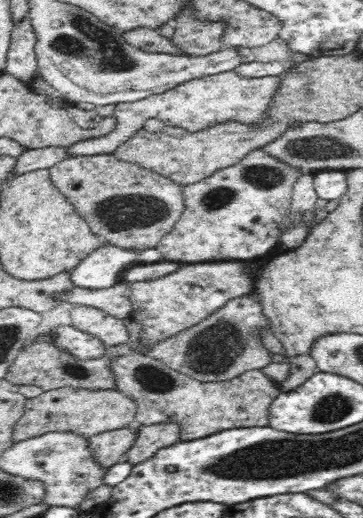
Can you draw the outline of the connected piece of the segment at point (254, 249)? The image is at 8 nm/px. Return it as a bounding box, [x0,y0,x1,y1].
[156,149,308,264]

